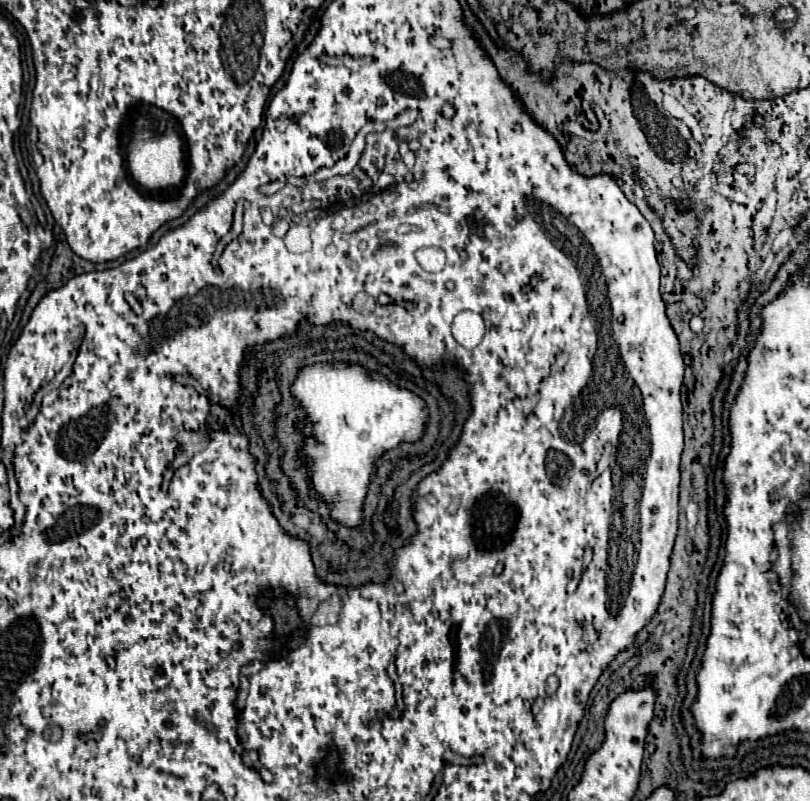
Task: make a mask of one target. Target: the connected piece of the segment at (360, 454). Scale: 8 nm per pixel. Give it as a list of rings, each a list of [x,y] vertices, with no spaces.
[[[348,364],[306,366],[300,370],[292,394],[302,402],[310,418],[304,434],[308,434],[306,454],[314,460],[312,486],[326,500],[334,500],[334,520],[360,526],[360,506],[376,456],[382,456],[402,440],[414,442],[422,436],[426,422],[424,402],[410,390],[392,386],[384,376],[368,374],[364,368]]]

